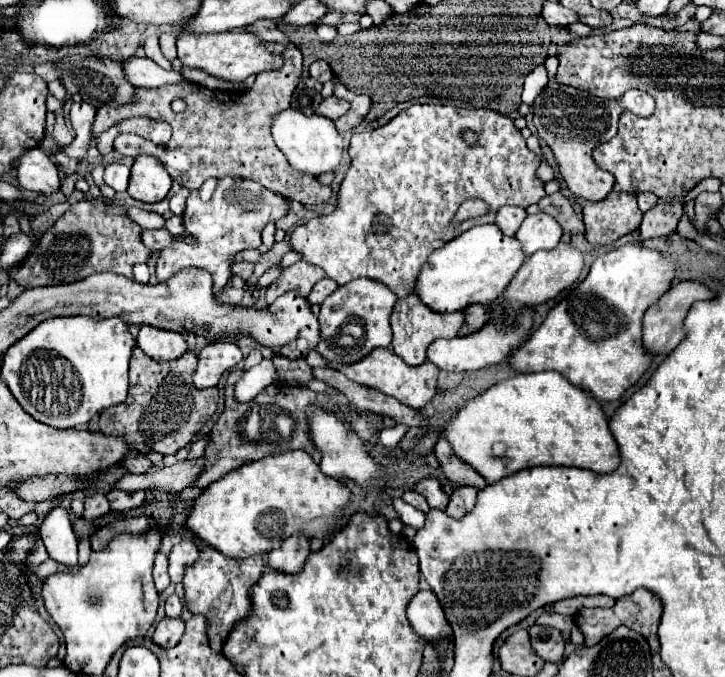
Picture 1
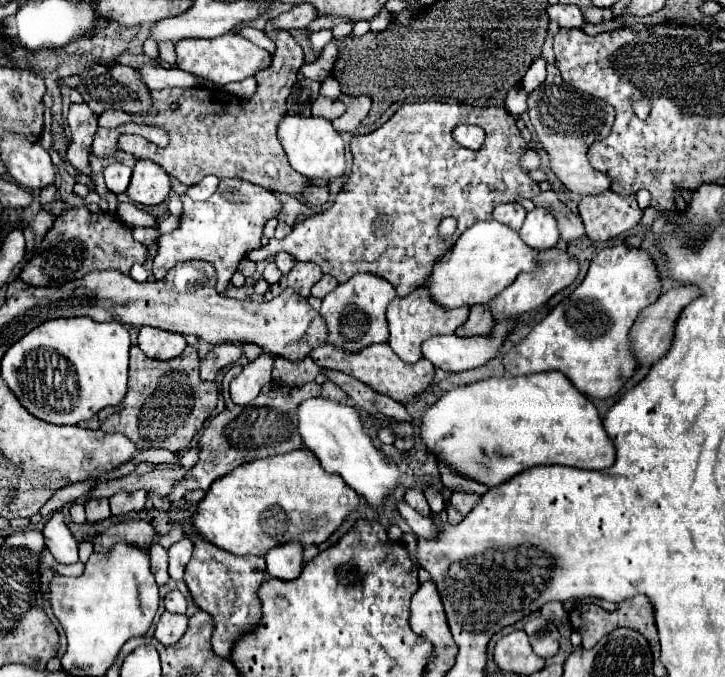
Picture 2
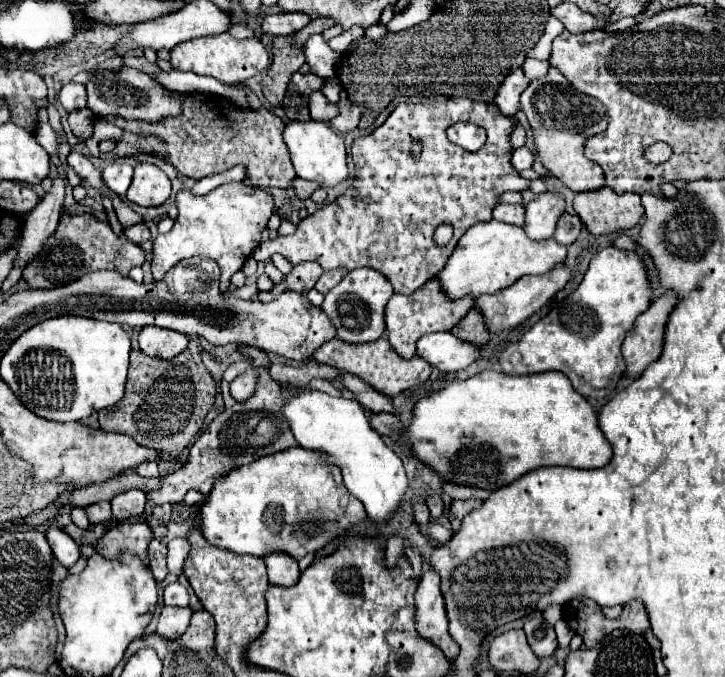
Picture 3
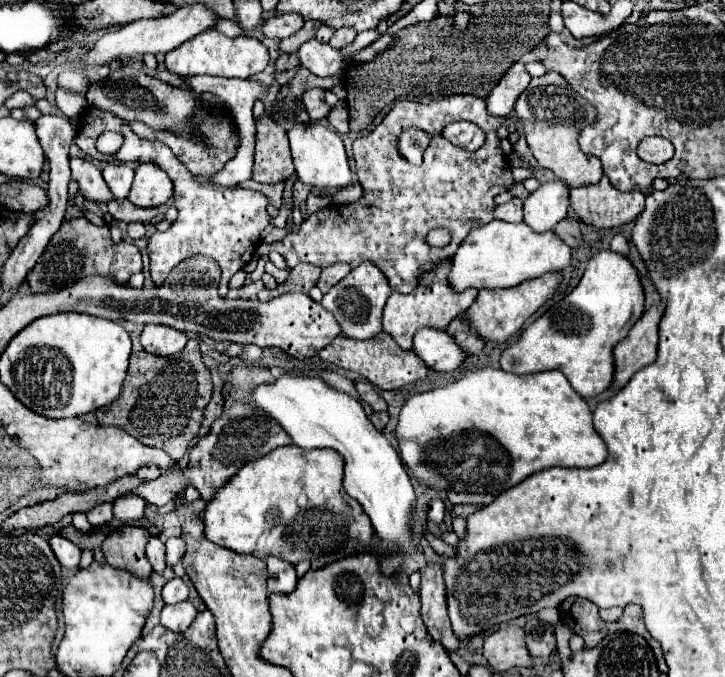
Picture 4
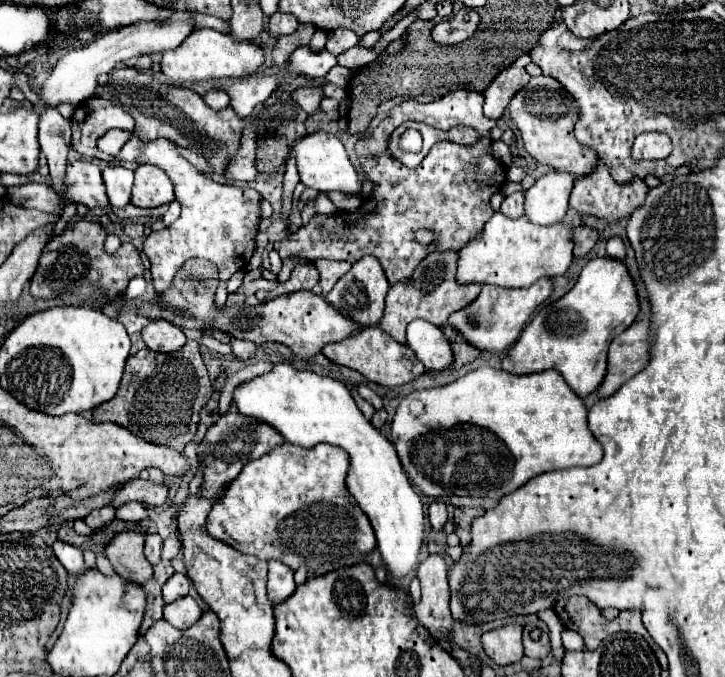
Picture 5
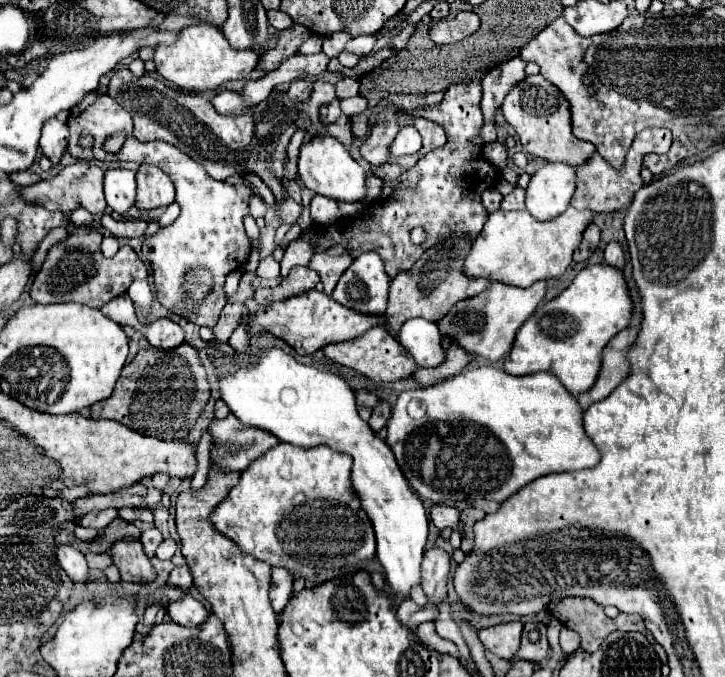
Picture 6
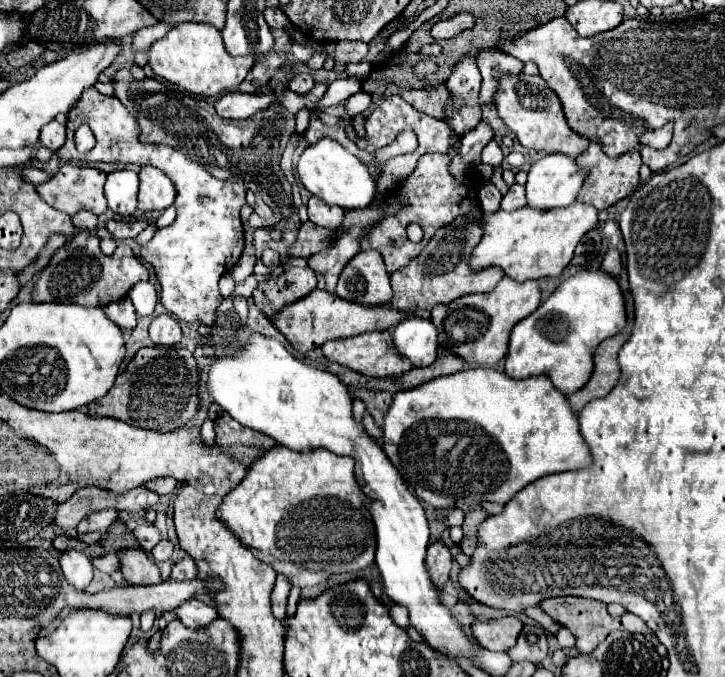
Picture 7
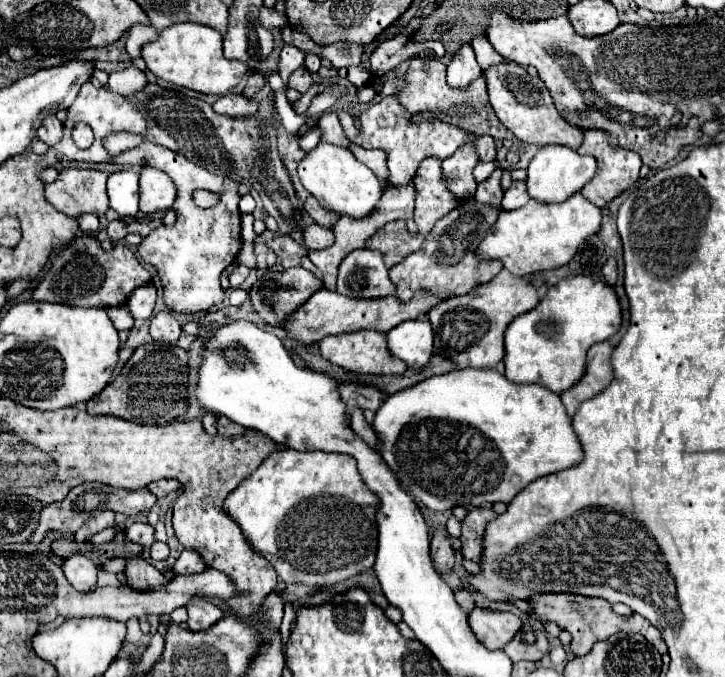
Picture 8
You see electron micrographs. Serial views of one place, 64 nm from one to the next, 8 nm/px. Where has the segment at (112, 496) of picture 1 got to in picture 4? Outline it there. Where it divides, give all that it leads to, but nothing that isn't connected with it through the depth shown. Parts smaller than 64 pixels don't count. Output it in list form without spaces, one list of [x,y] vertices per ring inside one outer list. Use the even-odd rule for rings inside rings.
[[[128,492],[114,500],[114,516],[122,522],[140,520],[144,516],[144,506],[146,502],[140,500],[140,496],[136,496],[134,492]]]

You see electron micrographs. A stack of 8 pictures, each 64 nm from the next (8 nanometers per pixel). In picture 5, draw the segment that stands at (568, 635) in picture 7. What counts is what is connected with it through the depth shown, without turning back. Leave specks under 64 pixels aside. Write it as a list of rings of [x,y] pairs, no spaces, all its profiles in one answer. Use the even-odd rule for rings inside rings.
[[[564,630],[562,632],[562,644],[566,650],[582,650],[584,648],[584,640],[578,632],[574,630]]]

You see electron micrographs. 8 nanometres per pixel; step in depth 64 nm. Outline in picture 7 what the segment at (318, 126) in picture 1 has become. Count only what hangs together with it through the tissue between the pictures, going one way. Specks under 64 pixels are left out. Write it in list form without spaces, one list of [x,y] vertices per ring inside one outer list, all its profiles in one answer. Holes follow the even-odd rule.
[[[322,138],[302,152],[298,160],[298,176],[306,190],[310,190],[320,200],[336,204],[340,208],[360,210],[366,208],[376,196],[376,184],[368,168],[332,138]]]

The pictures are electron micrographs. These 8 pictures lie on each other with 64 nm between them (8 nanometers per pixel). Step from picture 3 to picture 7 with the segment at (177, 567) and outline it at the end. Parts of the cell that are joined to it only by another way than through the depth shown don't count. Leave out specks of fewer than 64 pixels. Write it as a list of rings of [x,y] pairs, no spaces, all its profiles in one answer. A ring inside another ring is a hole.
[[[162,540],[162,542],[152,550],[152,554],[154,554],[154,558],[156,558],[158,562],[168,560],[168,558],[172,556],[172,552],[174,552],[174,544],[172,544],[170,540]]]

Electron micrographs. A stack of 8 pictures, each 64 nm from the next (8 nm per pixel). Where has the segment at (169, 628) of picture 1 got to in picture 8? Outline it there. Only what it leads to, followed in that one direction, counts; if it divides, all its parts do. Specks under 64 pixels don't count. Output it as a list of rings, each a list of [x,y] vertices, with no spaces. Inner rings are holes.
[[[192,598],[186,602],[186,612],[188,612],[188,620],[186,626],[194,632],[198,630],[206,630],[212,624],[216,624],[216,620],[220,620],[224,616],[224,610],[210,604],[204,598]]]

